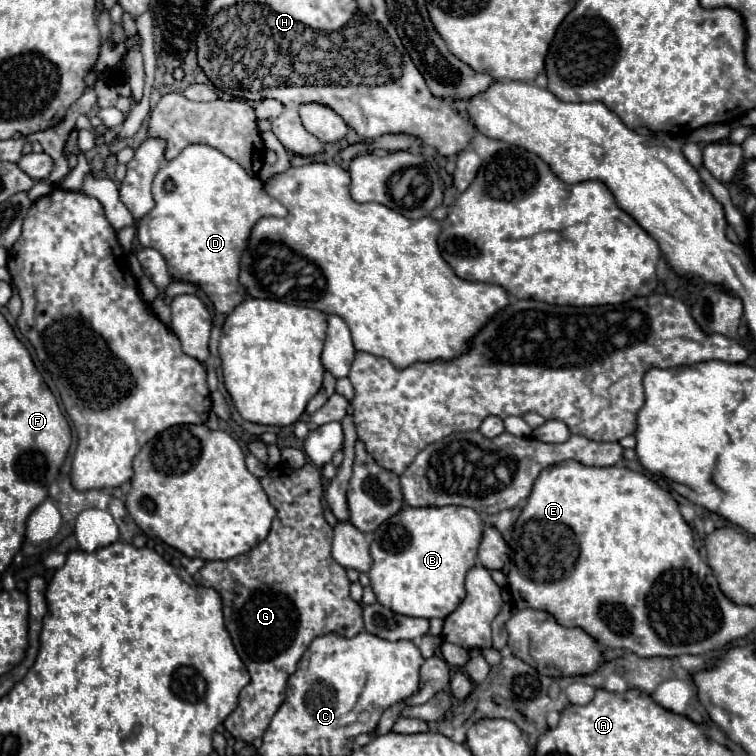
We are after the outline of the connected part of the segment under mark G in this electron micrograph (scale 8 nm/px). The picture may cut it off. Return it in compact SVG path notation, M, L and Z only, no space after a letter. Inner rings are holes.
M310 461L304 463L304 467L300 467L300 469L292 469L292 467L288 467L288 465L278 465L278 467L272 467L272 469L268 471L268 475L260 479L260 483L262 483L262 487L264 487L264 491L266 491L270 503L272 503L274 509L276 509L276 517L274 517L274 523L272 523L272 529L270 529L268 537L266 537L262 543L258 543L254 549L250 549L248 553L238 555L238 557L234 557L234 559L228 559L228 561L206 561L206 565L204 565L204 567L198 571L198 575L196 575L198 585L202 585L202 587L212 587L212 589L216 589L216 591L220 593L220 597L222 597L222 601L224 601L226 629L228 629L228 633L230 633L230 637L232 637L232 641L234 641L234 647L236 647L240 659L244 661L244 665L246 665L246 669L248 669L248 673L250 673L250 677L252 677L252 679L250 679L250 685L246 685L246 687L240 691L240 701L238 701L236 711L230 713L230 715L226 717L226 721L224 721L226 731L230 731L232 737L242 739L242 741L246 741L246 743L252 743L254 739L258 739L258 737L264 735L266 727L270 725L270 719L274 717L274 713L278 711L278 707L282 705L282 701L284 701L284 697L286 697L286 679L296 671L296 665L298 665L302 653L308 649L308 645L312 643L314 637L320 637L320 635L326 635L326 633L338 633L338 635L342 635L342 637L354 637L354 635L358 635L358 633L364 629L364 623L362 623L362 607L360 607L356 601L352 601L352 597L350 597L350 593L348 593L348 591L350 591L350 581L348 581L348 577L346 577L346 569L344 569L342 565L334 563L334 559L332 559L332 555L330 555L330 549L332 549L332 527L324 521L324 515L322 515L322 493L324 493L324 487L322 487L320 469L318 469L316 465L312 465Z

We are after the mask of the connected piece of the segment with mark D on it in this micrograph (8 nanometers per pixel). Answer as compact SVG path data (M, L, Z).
M190 145L176 159L162 165L154 177L152 195L156 207L136 223L138 241L142 247L152 247L162 253L172 279L198 285L210 297L214 309L228 315L246 295L246 289L238 283L238 263L254 223L262 217L286 217L286 207L264 191L264 183L258 177L248 175L244 167L208 145Z

